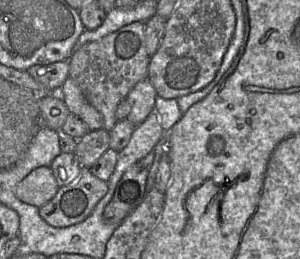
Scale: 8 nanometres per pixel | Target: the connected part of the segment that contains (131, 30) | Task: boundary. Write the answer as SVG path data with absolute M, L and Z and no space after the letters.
M132 22L96 41L77 46L69 62L69 76L72 77L89 103L103 118L103 128L111 131L118 121L116 109L127 98L131 89L148 78L150 56L146 48L145 23Z

